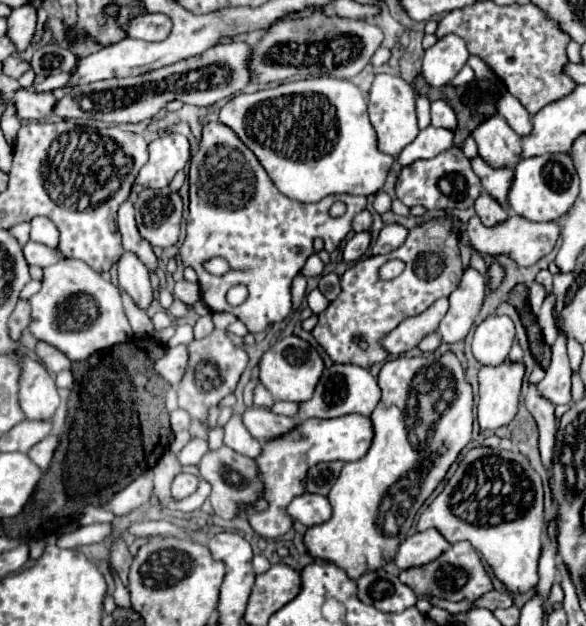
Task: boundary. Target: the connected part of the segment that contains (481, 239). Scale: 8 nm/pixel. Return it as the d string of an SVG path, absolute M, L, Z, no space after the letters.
M472 216L466 224L466 236L470 238L470 244L482 252L482 254L490 254L490 256L510 256L518 266L532 266L536 264L540 258L544 258L546 254L552 252L552 248L556 246L556 240L560 236L560 226L558 222L530 222L522 216L508 216L504 222L488 228L480 222L478 216Z

